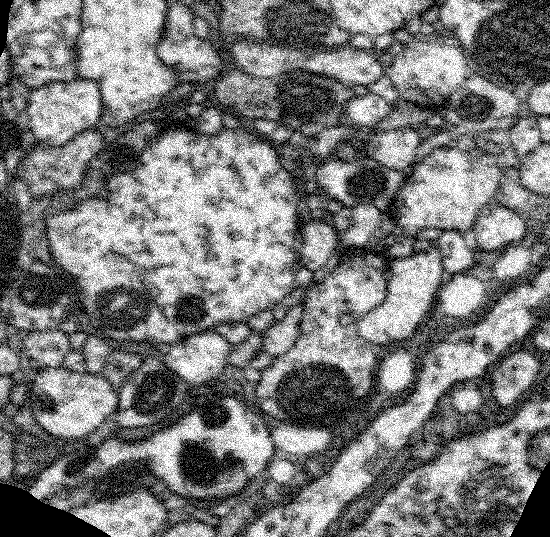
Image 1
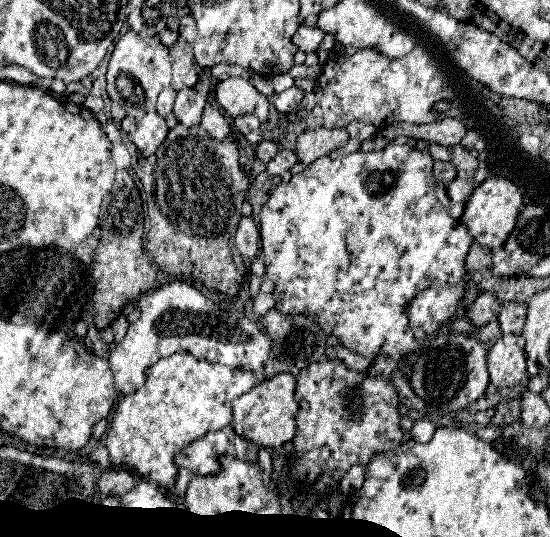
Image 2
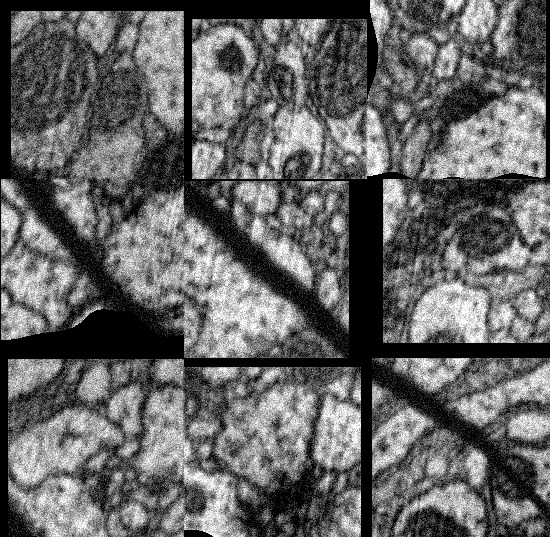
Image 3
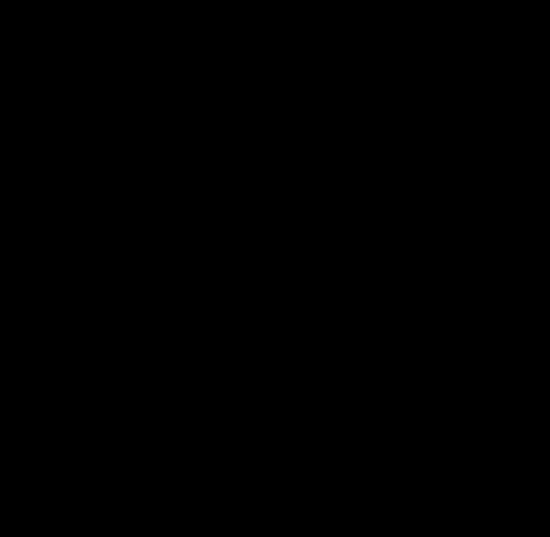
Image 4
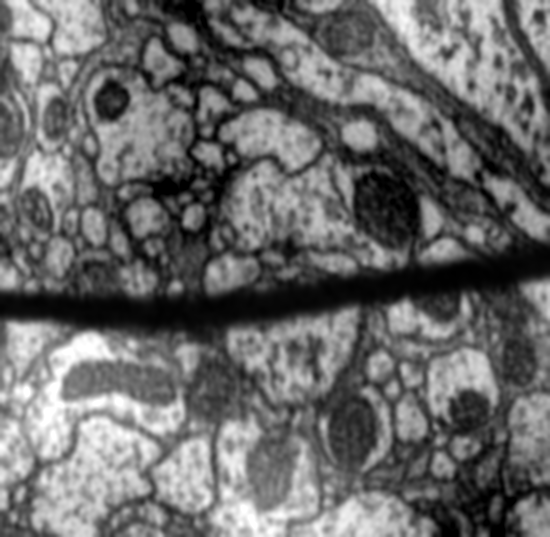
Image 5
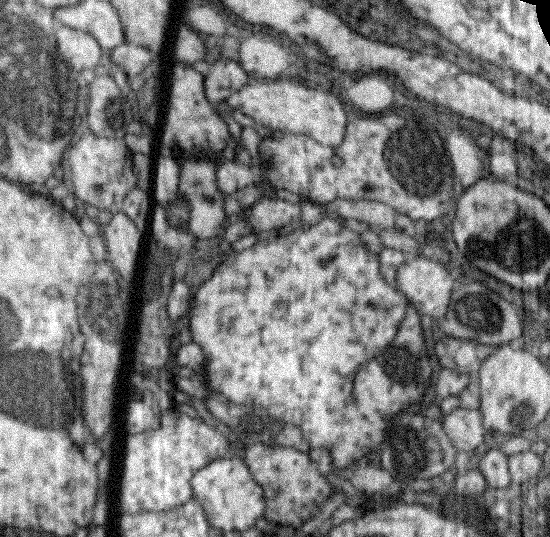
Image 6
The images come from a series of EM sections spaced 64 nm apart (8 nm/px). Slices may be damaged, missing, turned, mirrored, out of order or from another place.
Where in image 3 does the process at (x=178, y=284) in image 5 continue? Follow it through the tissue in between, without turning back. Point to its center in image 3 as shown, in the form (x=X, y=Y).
(x=313, y=203)

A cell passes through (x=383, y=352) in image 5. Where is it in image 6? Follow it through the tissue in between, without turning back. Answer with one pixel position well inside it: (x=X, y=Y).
(x=451, y=384)

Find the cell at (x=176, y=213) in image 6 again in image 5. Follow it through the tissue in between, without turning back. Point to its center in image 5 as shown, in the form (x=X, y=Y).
(x=153, y=248)

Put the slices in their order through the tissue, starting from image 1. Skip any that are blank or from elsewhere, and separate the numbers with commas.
1, 6, 3, 2, 5

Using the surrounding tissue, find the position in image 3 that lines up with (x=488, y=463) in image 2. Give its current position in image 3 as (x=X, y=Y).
(x=484, y=116)

